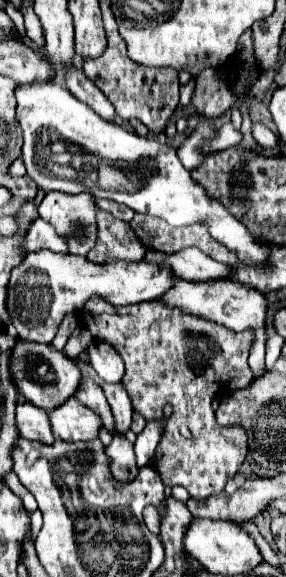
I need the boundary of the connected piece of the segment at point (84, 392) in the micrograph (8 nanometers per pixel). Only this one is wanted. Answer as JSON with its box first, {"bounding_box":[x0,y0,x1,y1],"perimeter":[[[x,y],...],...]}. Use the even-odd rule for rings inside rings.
{"bounding_box":[75,379,115,434],"perimeter":[[[86,379],[79,384],[77,392],[75,392],[75,400],[79,400],[83,406],[91,408],[95,414],[101,416],[104,426],[111,434],[115,434],[115,422],[109,404],[103,396],[103,390],[99,384],[95,384],[92,379]]]}

